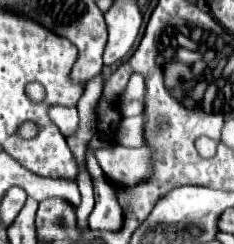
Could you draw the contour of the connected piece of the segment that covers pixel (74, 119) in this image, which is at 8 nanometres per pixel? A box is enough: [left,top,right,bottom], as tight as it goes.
[48,106,78,136]

